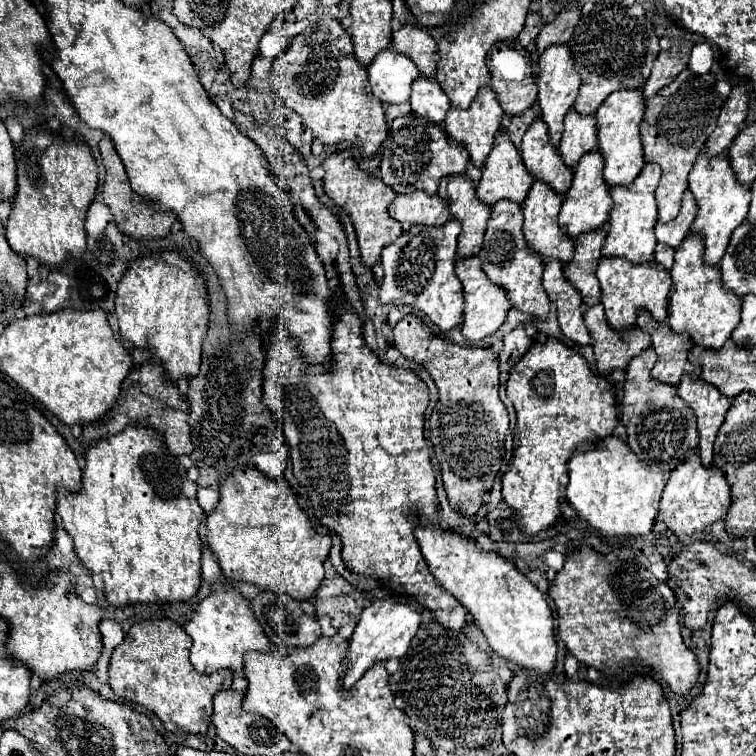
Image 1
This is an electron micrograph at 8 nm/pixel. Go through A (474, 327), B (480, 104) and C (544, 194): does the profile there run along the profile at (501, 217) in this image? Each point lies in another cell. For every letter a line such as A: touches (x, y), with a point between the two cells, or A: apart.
A: touches (492, 282)
B: apart
C: touches (524, 237)

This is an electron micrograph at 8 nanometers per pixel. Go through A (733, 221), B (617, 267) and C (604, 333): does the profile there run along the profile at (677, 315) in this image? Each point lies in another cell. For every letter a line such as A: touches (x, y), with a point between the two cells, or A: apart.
A: touches (703, 251)
B: touches (669, 294)
C: apart

